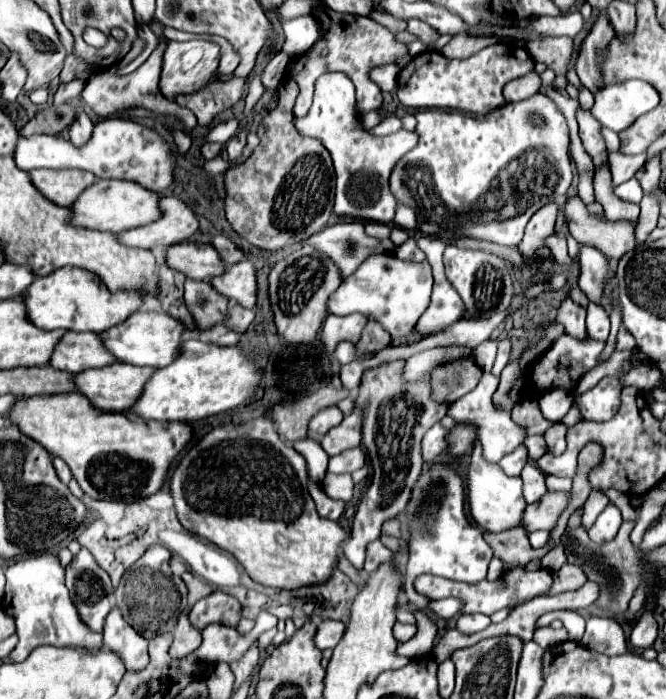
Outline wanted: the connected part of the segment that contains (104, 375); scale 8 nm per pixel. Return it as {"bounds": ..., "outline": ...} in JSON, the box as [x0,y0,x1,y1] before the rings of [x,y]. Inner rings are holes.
{"bounds":[75,363,157,411],"outline":[[[113,363],[103,369],[87,369],[75,375],[75,383],[79,393],[83,393],[95,407],[101,407],[105,411],[127,411],[131,405],[135,405],[141,397],[141,391],[145,389],[145,383],[157,369],[153,367],[137,367],[127,363]]]}

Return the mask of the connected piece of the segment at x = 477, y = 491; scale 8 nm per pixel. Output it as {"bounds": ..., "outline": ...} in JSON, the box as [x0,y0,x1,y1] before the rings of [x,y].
{"bounds":[467,440,527,533],"outline":[[[476,440],[471,453],[471,465],[469,465],[469,475],[467,475],[467,497],[469,497],[473,519],[485,531],[503,533],[521,525],[521,519],[527,507],[527,501],[523,497],[523,481],[521,477],[507,477],[505,473],[501,473],[499,465],[487,463],[483,459],[479,440]]]}

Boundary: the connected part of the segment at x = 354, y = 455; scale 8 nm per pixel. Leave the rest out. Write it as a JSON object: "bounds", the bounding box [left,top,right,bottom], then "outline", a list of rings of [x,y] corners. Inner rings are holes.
{"bounds":[327,449,365,473],"outline":[[[347,449],[345,453],[339,453],[329,459],[327,473],[353,473],[355,469],[365,465],[365,449]]]}

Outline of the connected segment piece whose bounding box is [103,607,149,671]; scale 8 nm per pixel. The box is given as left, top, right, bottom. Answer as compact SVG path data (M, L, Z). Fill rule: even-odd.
M117 607L111 609L111 613L105 619L103 629L103 645L107 649L113 649L115 653L121 653L121 659L125 661L125 667L129 671L143 669L149 661L147 655L147 639L139 635L121 615Z

